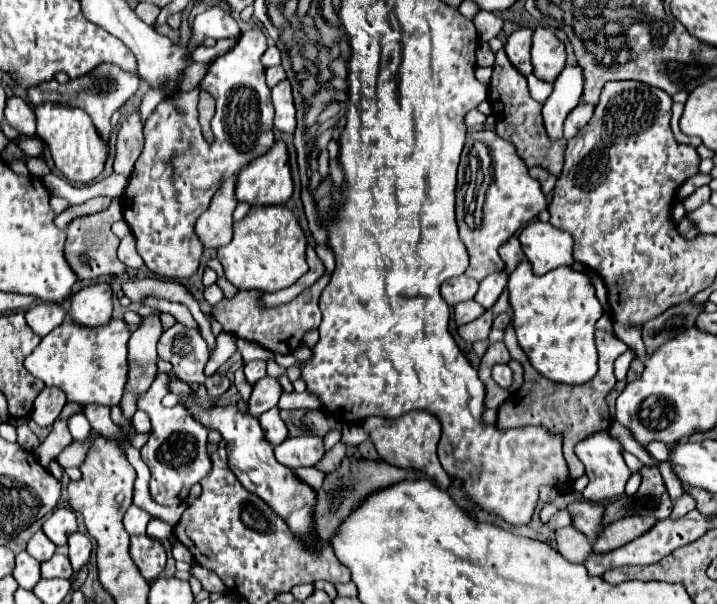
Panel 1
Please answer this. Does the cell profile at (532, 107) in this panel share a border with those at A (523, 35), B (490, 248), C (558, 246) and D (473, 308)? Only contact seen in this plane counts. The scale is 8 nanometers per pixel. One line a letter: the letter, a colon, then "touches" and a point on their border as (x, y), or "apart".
A: touches (512, 63)
B: touches (512, 145)
C: apart
D: apart

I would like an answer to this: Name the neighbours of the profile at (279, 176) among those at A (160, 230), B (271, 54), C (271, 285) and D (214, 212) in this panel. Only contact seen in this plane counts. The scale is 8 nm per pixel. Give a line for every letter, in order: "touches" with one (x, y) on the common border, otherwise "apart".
A: touches (255, 159)
B: apart
C: touches (268, 204)
D: touches (234, 190)

